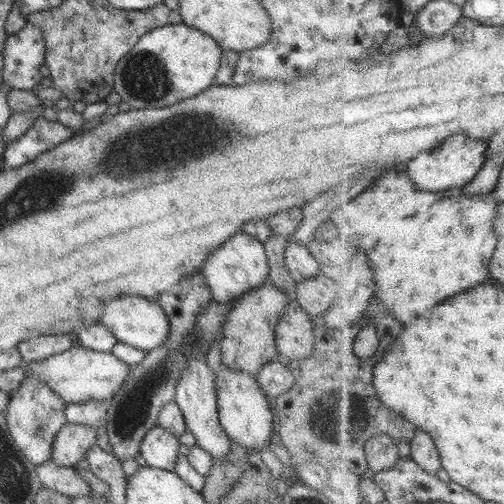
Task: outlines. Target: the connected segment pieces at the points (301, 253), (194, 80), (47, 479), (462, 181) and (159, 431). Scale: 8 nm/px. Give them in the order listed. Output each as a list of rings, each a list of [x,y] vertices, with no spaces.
[[[288,239],[284,248],[284,265],[296,283],[317,276],[322,271],[318,260],[306,246]]]
[[[180,24],[149,30],[115,66],[113,87],[130,108],[161,108],[214,85],[222,49],[215,40]]]
[[[47,459],[36,465],[35,472],[41,486],[46,490],[53,490],[70,498],[90,493],[89,484],[75,473],[73,467],[63,466],[61,463]]]
[[[461,134],[459,138],[451,138],[451,142],[445,142],[443,146],[437,146],[437,150],[431,150],[427,154],[419,154],[419,158],[411,160],[407,173],[415,182],[417,188],[440,195],[447,188],[463,189],[471,181],[475,180],[477,173],[483,169],[486,162],[487,144],[477,142]]]
[[[156,424],[143,435],[138,452],[145,459],[147,467],[173,471],[177,456],[179,455],[179,452],[177,451],[179,443],[178,437],[173,436],[173,434]]]

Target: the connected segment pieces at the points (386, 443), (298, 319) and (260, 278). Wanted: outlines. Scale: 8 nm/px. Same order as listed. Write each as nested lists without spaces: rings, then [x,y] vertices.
[[[380,434],[366,441],[364,450],[368,460],[369,474],[388,471],[399,461],[397,441],[389,434]]]
[[[290,300],[284,310],[275,324],[277,352],[291,361],[305,358],[313,350],[313,327],[316,322],[295,300]]]
[[[242,230],[231,234],[203,261],[200,268],[211,299],[220,304],[231,302],[269,280],[268,260],[263,243]]]

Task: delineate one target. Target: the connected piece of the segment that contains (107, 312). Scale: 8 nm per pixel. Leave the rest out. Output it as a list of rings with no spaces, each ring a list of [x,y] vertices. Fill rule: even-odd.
[[[124,293],[118,298],[105,300],[97,322],[107,327],[107,330],[111,331],[117,341],[133,346],[133,348],[145,349],[145,352],[148,349],[161,348],[167,341],[167,334],[169,334],[169,321],[167,321],[159,303],[137,294]]]

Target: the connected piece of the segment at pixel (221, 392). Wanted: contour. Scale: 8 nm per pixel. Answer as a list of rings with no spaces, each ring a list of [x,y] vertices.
[[[223,362],[215,370],[215,397],[217,397],[217,414],[219,425],[230,440],[247,450],[265,450],[270,444],[274,432],[274,416],[271,412],[271,400],[257,384],[255,375],[247,372],[233,372]]]

